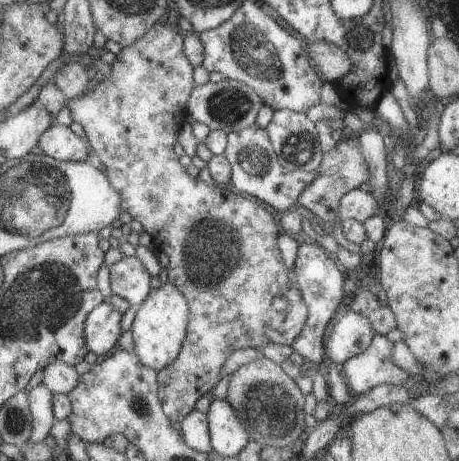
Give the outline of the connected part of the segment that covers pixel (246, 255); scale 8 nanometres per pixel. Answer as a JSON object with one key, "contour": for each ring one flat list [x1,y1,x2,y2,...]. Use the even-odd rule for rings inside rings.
{"contour":[[155,22,153,27,149,27,145,31,145,35,141,35,135,43,131,43,129,47,122,47,120,52,115,55,115,61,111,64,111,71,107,77,104,77,101,82,93,82,87,91,81,93,79,97,75,99,66,99,63,103,63,107,67,107,67,111,71,111,71,119,81,125,85,133,85,138,91,150,99,158,99,161,105,165,105,174,107,181,111,184,111,187,119,193,119,199,121,199,120,206,123,210,127,211,132,219,139,221,144,231,149,234,151,246,156,251,164,251,168,257,167,275,168,282,177,288,177,291,187,301,188,305,188,322,186,325,186,334,183,338,183,343,179,349,179,353,175,355,175,359,172,359,171,363,168,363,163,369,156,372,157,380,157,395,161,402,163,413,174,423,180,422,185,415,187,415,193,408,193,404,202,395,210,396,210,392,217,384,217,381,221,379,220,368,223,366,225,360,229,355,235,351,235,349,245,349,245,347,258,348,267,343,281,343,281,333,283,333,283,317,284,312,276,311,271,307,273,299,275,297,286,297,292,301,297,298,297,287,290,275,287,265,283,263,281,252,278,248,278,233,280,228,277,227,276,218,273,218,269,212,267,212,261,205,259,200,247,199,247,197,241,197,233,193,233,189,228,186,207,185,200,181,197,176,193,177,185,173,184,161,173,152,173,145,177,143,177,131,184,123,187,116,185,112,185,105,187,103,189,93,193,89,194,82,191,78,192,66,187,61,187,58,183,54,183,33,177,33,172,31,169,26,161,25,159,22]]}

